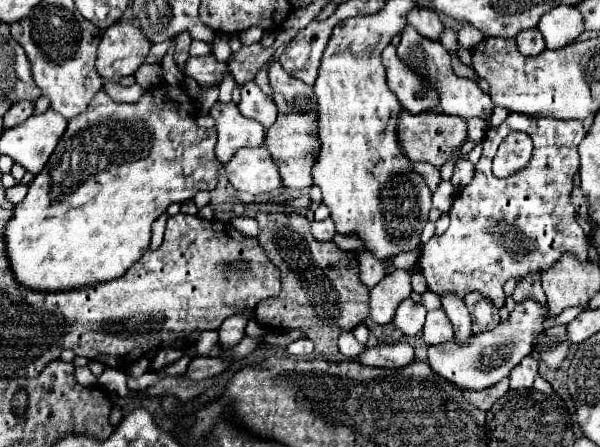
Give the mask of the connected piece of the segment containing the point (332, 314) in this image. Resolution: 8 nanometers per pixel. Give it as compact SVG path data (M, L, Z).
M259 214L257 222L261 228L259 242L281 270L281 294L259 302L255 320L273 328L271 332L301 330L313 340L317 356L337 356L339 334L353 330L369 316L369 290L361 284L357 270L347 266L347 252L331 240L317 242L311 236L311 222L301 214Z

